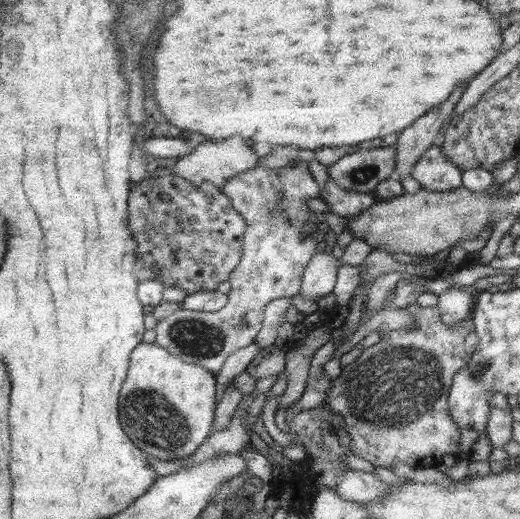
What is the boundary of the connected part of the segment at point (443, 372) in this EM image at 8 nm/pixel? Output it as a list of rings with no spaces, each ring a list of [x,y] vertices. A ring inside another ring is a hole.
[[[410,302],[409,306],[404,308],[404,310],[408,310],[415,317],[414,328],[400,328],[400,330],[383,332],[382,338],[380,338],[378,344],[365,350],[364,354],[362,354],[358,360],[351,362],[350,364],[345,363],[341,375],[333,381],[333,387],[325,402],[322,404],[324,410],[334,410],[348,422],[347,429],[351,431],[352,438],[355,439],[355,444],[353,444],[355,446],[355,455],[368,460],[377,467],[382,466],[390,470],[394,470],[396,463],[411,463],[412,466],[417,467],[435,467],[442,464],[442,458],[446,453],[450,453],[458,458],[460,447],[460,430],[450,414],[448,399],[454,375],[456,375],[462,367],[466,366],[468,359],[470,358],[470,353],[466,351],[466,347],[464,346],[464,338],[466,338],[469,332],[475,331],[475,326],[471,321],[462,321],[459,324],[454,323],[453,325],[446,325],[441,319],[437,306],[421,308],[417,305],[418,304],[415,304],[414,302]]]

